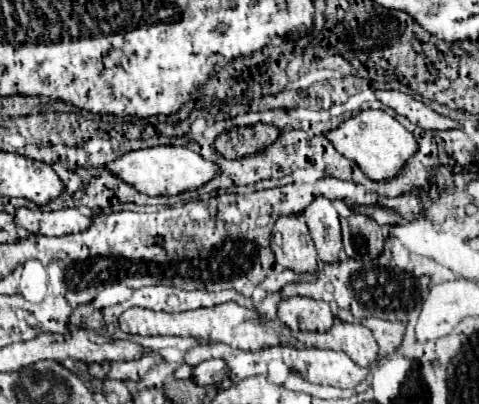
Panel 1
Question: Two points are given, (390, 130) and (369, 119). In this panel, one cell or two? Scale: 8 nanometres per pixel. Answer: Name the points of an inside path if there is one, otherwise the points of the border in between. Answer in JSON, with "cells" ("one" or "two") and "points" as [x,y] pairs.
{"cells":"one","points":[[381,125]]}

